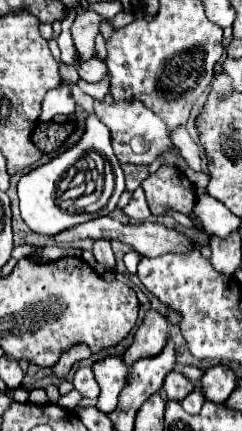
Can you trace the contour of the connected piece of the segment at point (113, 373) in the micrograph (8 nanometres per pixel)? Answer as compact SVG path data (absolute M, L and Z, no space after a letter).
M106 356L98 362L94 362L92 370L102 388L96 408L104 414L112 412L112 408L116 408L116 404L118 404L118 394L128 380L130 366L122 364L122 356Z

